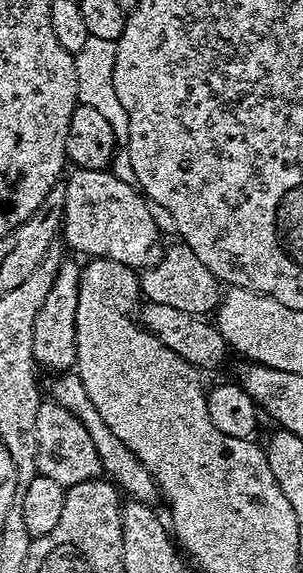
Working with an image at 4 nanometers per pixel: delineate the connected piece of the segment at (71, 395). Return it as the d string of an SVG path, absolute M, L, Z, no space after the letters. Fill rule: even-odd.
M68 371L56 376L54 380L50 396L58 405L71 411L77 419L81 419L81 423L85 423L85 431L89 431L89 435L93 439L93 447L97 447L97 455L103 464L103 472L110 478L115 488L133 501L155 503L156 500L158 502L161 494L153 475L145 467L145 463L141 463L141 459L137 459L137 455L133 455L133 451L129 451L129 447L125 447L125 443L121 443L121 439L117 439L117 435L113 435L113 431L109 431L105 419L101 419L97 407L93 407L93 403L87 398L87 392L79 376Z

